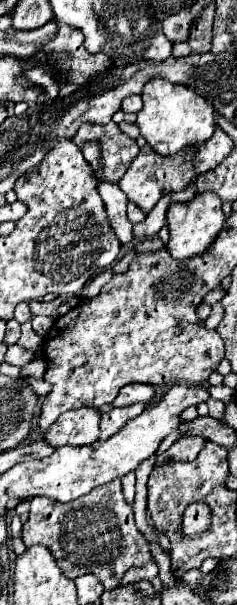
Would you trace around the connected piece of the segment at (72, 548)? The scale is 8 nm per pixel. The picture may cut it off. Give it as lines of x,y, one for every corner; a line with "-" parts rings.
120,479
104,487
92,489
88,495
72,503
56,503
54,499
30,499
30,517
22,529
22,541
26,547
44,545
56,557
60,571
68,579
76,579
84,573
94,573
104,589
114,589
120,577
130,567
142,567
154,561
150,553
150,541
138,531
134,523
132,505
122,497

